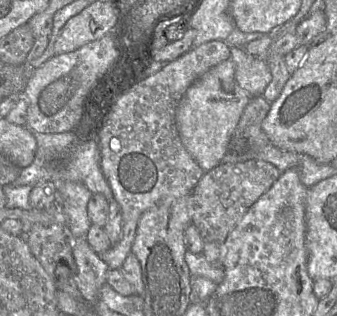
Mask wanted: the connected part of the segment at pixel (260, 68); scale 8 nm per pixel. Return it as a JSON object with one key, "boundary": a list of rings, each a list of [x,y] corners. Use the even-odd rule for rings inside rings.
{"boundary":[[[230,46],[230,54],[238,85],[251,97],[262,96],[272,79],[266,61],[249,55],[244,47]]]}

